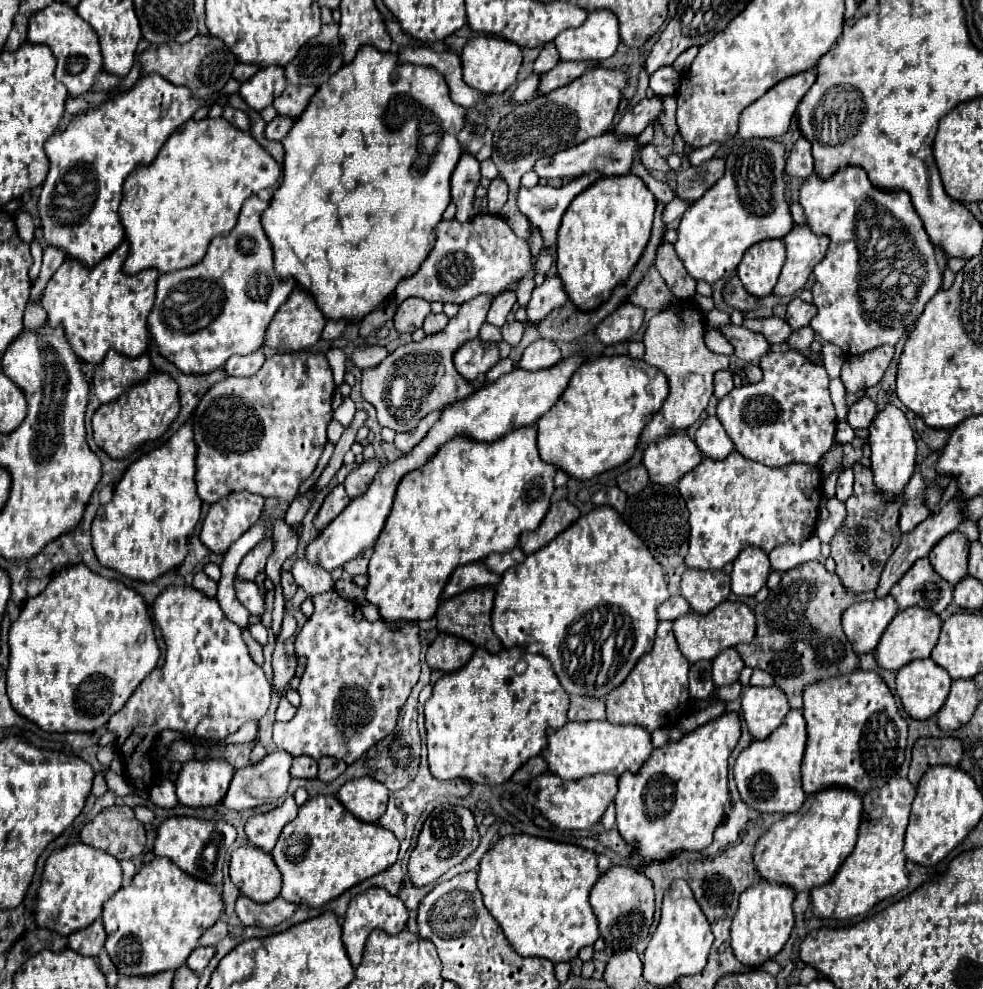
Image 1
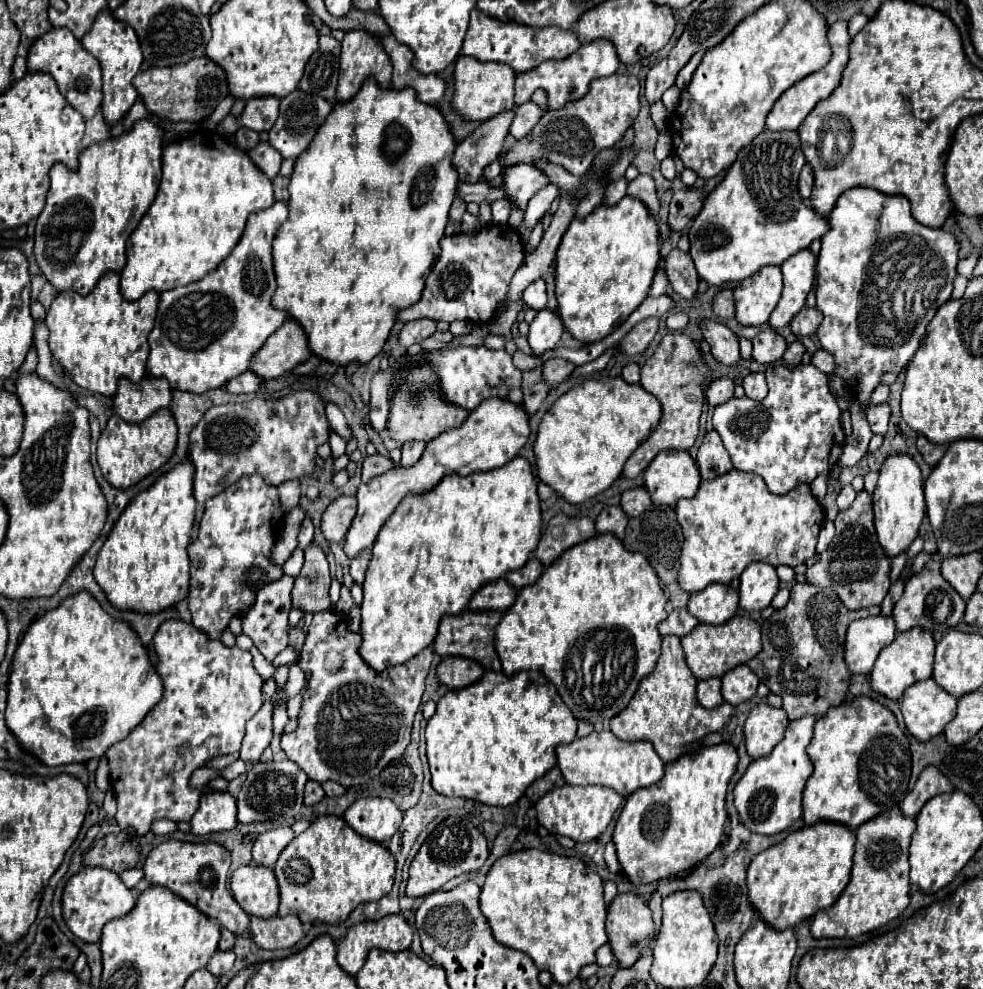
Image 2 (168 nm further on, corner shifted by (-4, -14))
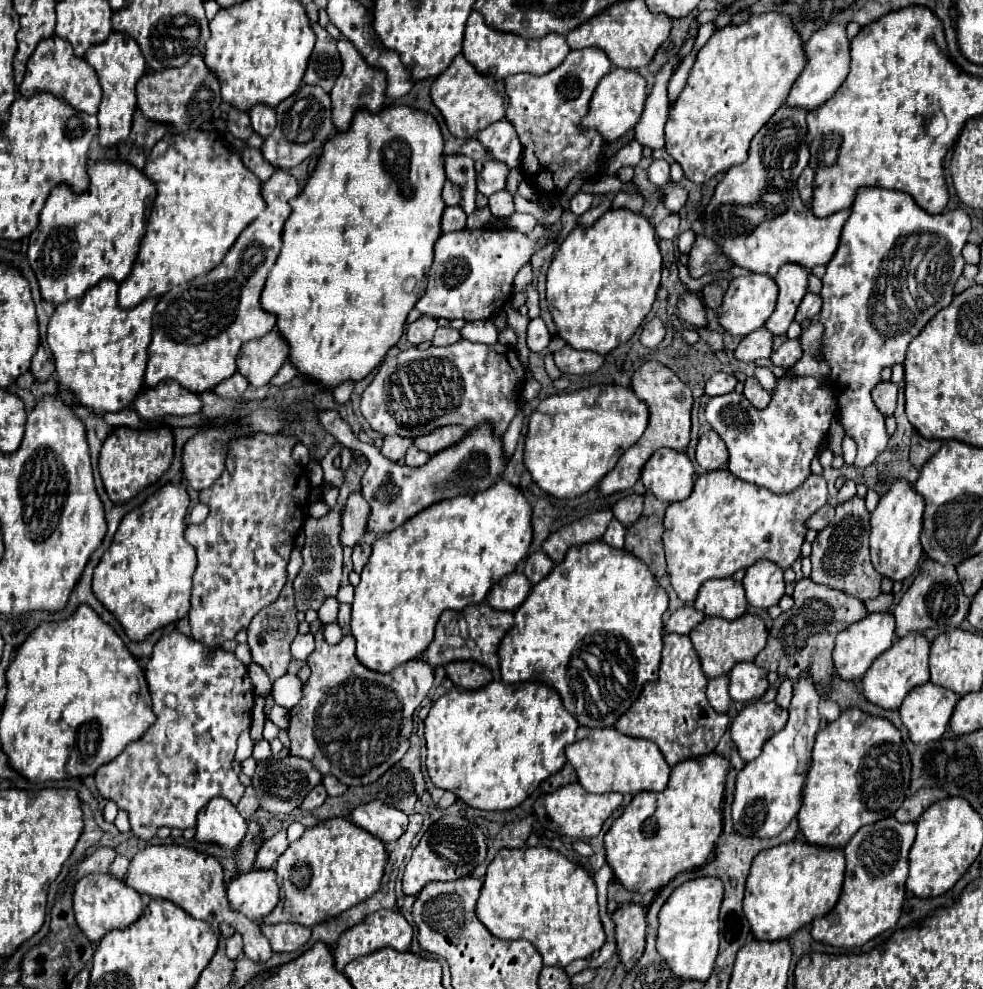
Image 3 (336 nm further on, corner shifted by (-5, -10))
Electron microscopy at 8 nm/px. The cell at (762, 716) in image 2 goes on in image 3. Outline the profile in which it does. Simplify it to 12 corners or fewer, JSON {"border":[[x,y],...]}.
{"border":[[776,702],[746,704],[730,736],[744,762],[784,728]]}

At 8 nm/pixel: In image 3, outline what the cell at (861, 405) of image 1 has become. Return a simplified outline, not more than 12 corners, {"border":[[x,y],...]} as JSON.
{"border":[[880,382],[872,390],[872,400],[884,416],[896,408],[898,386]]}

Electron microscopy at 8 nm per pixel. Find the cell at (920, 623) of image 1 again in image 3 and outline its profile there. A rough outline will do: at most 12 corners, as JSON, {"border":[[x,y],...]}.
{"border":[[898,638],[862,678],[874,706],[898,710],[928,682],[930,642]]}

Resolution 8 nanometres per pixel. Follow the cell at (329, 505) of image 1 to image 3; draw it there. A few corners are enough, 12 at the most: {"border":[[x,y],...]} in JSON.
{"border":[[350,494],[342,516],[342,544],[356,546],[366,534],[370,506]]}

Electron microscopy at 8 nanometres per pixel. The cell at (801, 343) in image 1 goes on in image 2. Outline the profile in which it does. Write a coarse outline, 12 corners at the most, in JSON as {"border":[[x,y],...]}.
{"border":[[799,340],[785,350],[783,362],[799,366],[805,346]]}

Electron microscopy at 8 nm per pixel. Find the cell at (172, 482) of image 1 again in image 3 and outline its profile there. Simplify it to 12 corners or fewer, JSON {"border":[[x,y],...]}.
{"border":[[188,494],[124,516],[96,598],[134,642],[190,612]]}

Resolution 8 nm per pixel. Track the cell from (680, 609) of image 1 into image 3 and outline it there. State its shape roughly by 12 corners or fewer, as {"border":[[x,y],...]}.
{"border":[[684,606],[670,614],[666,632],[690,634],[702,620],[702,612]]}

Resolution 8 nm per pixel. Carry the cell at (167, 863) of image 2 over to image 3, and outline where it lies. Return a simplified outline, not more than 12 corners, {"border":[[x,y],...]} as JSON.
{"border":[[146,846],[124,882],[216,928],[230,922],[252,962],[272,956],[254,920],[232,912],[214,856]]}

